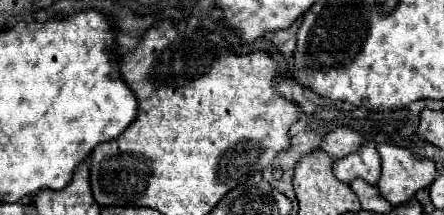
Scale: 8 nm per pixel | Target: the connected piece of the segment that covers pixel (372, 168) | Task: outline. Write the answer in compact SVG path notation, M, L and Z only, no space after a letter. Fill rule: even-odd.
M365 143L361 149L345 155L345 159L335 159L333 173L339 181L349 183L357 177L375 185L381 175L381 159L377 155L375 143Z

